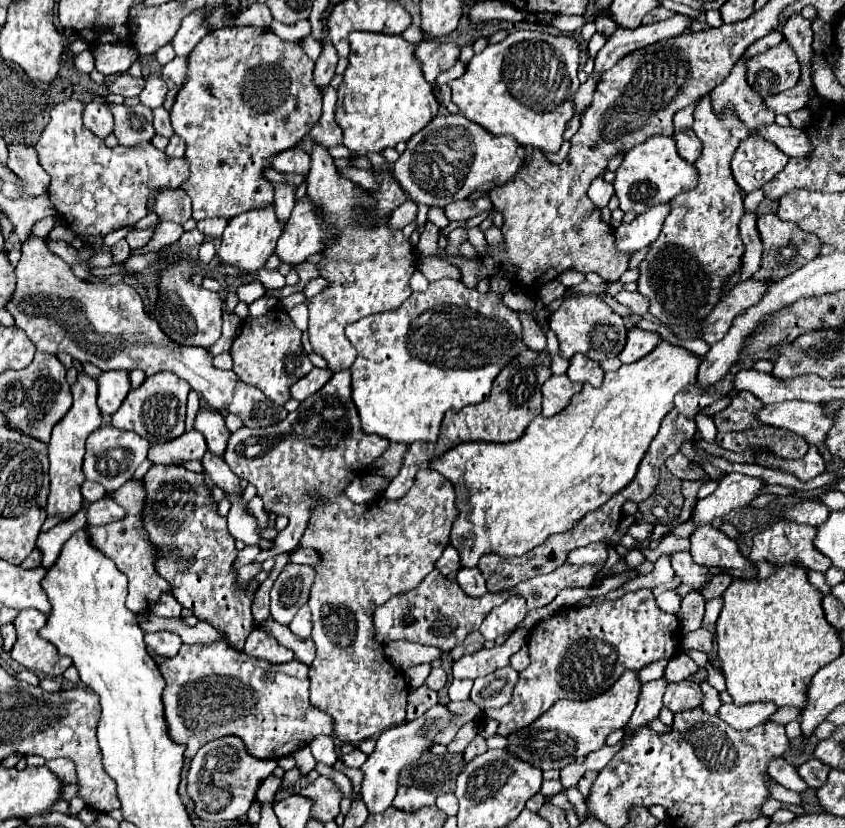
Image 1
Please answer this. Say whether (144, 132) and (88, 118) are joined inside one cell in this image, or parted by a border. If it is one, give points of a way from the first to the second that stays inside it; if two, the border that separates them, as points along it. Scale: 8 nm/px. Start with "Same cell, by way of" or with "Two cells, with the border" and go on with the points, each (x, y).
Two cells, with the border (92, 102), (102, 103), (109, 106), (110, 112), (113, 114), (114, 119), (113, 132)

